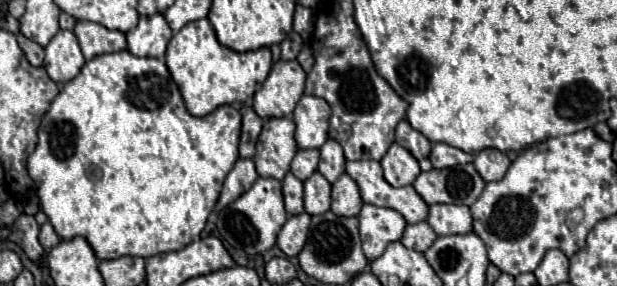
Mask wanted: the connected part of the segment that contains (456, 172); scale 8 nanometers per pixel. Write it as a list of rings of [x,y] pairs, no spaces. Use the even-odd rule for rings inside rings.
[[[461,164],[455,168],[421,172],[413,186],[427,204],[449,202],[471,206],[485,188],[485,180],[477,174],[473,164]]]

